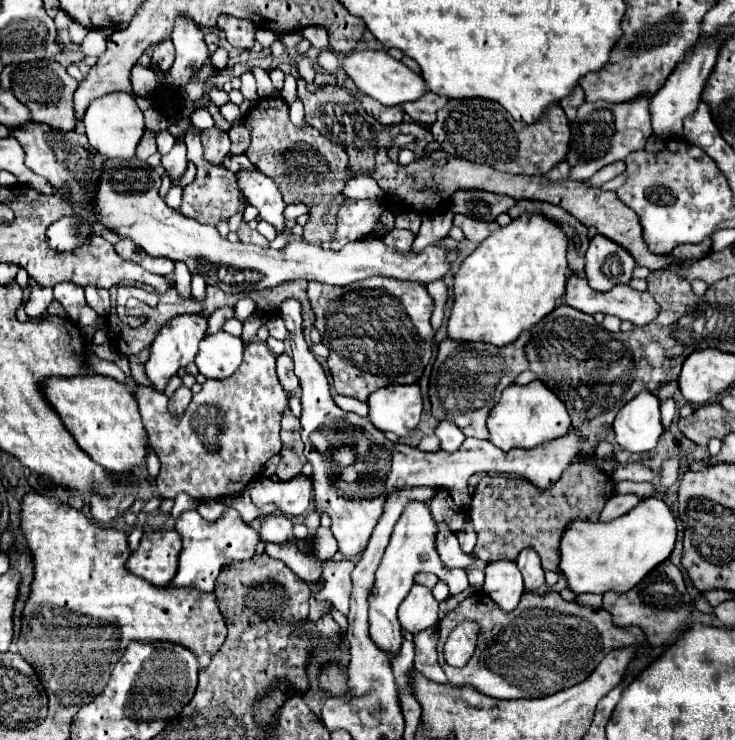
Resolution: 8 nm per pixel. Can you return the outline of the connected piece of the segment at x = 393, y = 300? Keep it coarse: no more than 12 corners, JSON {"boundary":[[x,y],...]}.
{"boundary":[[312,281],[336,393],[366,403],[420,379],[424,285]]}

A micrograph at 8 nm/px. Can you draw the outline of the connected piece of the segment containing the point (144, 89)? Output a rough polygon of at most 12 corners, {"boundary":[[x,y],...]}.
{"boundary":[[136,65],[131,71],[132,89],[138,97],[158,89],[156,73]]}

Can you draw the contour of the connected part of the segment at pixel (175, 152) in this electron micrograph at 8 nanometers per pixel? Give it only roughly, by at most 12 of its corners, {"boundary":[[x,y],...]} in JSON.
{"boundary":[[178,141],[162,157],[162,167],[172,179],[186,171],[186,145]]}

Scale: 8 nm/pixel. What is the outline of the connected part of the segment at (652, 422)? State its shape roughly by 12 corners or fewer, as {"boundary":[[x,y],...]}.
{"boundary":[[640,391],[618,411],[628,451],[652,451],[664,433],[658,397]]}

